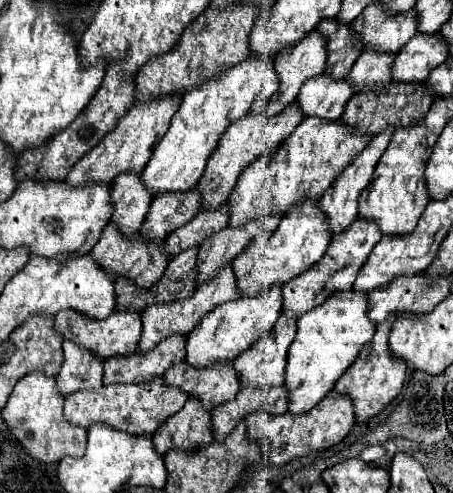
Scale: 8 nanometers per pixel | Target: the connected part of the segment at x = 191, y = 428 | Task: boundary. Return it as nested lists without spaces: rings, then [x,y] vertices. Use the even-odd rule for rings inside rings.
[[[190,398],[178,414],[162,422],[152,442],[158,454],[166,454],[170,446],[186,446],[186,450],[208,446],[212,442],[210,412],[204,410],[200,400]]]

